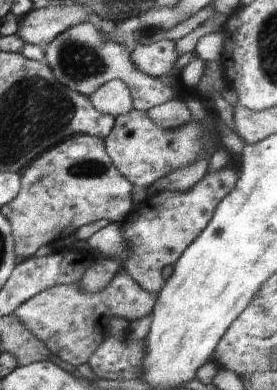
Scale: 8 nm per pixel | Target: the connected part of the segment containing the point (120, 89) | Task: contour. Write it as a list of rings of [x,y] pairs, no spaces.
[[[114,79],[105,82],[105,85],[89,98],[97,111],[117,118],[128,114],[134,108],[131,92],[123,79]]]

